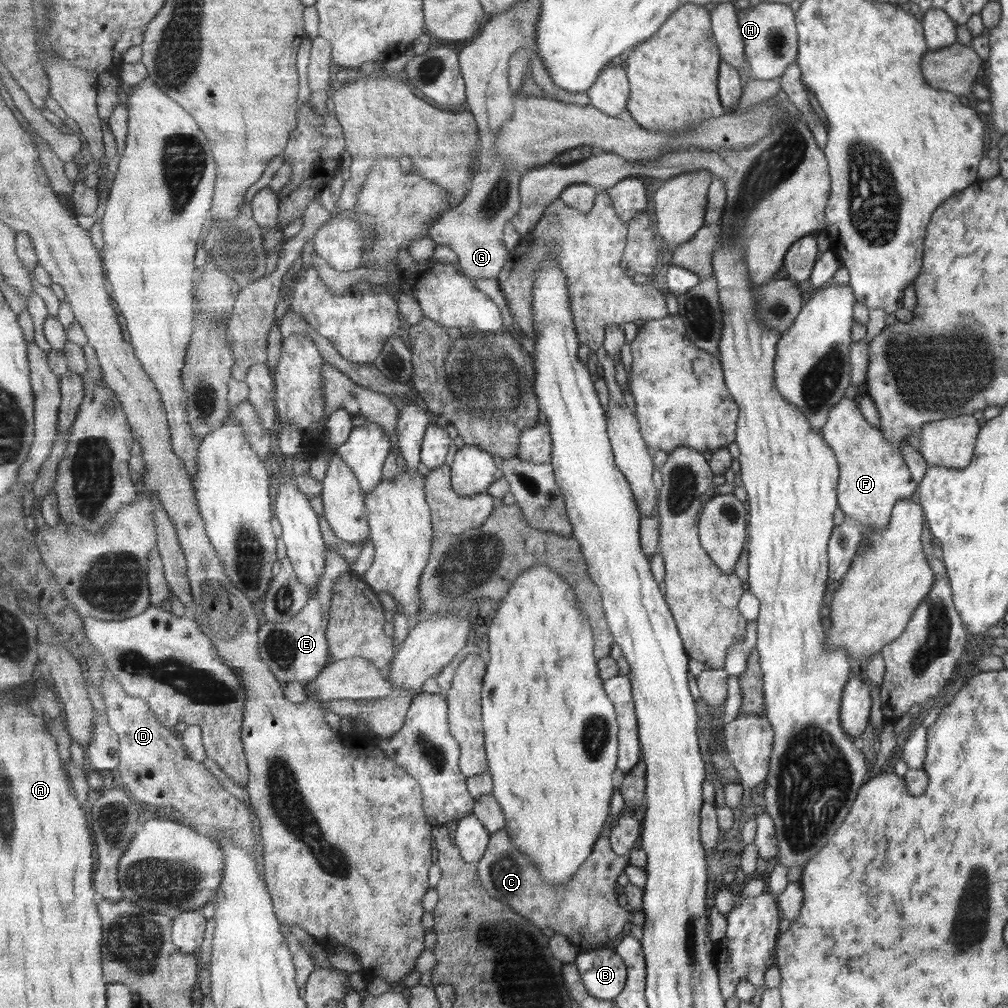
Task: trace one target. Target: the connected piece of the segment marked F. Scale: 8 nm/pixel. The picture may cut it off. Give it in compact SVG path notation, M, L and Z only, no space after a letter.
M839 399L829 410L827 420L820 432L825 444L832 450L838 464L836 488L837 508L860 522L869 530L881 530L888 522L892 506L901 499L914 499L916 483L909 477L909 471L901 459L899 451L882 437L879 429L872 428L863 420L855 400Z

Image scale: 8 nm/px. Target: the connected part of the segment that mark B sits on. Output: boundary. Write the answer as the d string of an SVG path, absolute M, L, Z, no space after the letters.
M606 946L582 951L573 962L579 968L587 990L601 1000L620 996L628 981L624 959Z

